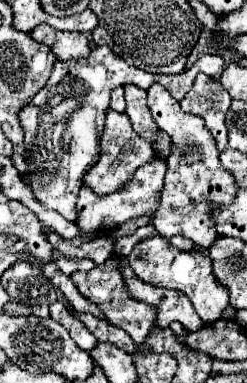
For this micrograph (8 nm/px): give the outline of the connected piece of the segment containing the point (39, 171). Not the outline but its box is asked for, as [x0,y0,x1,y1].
[18,46,224,222]

